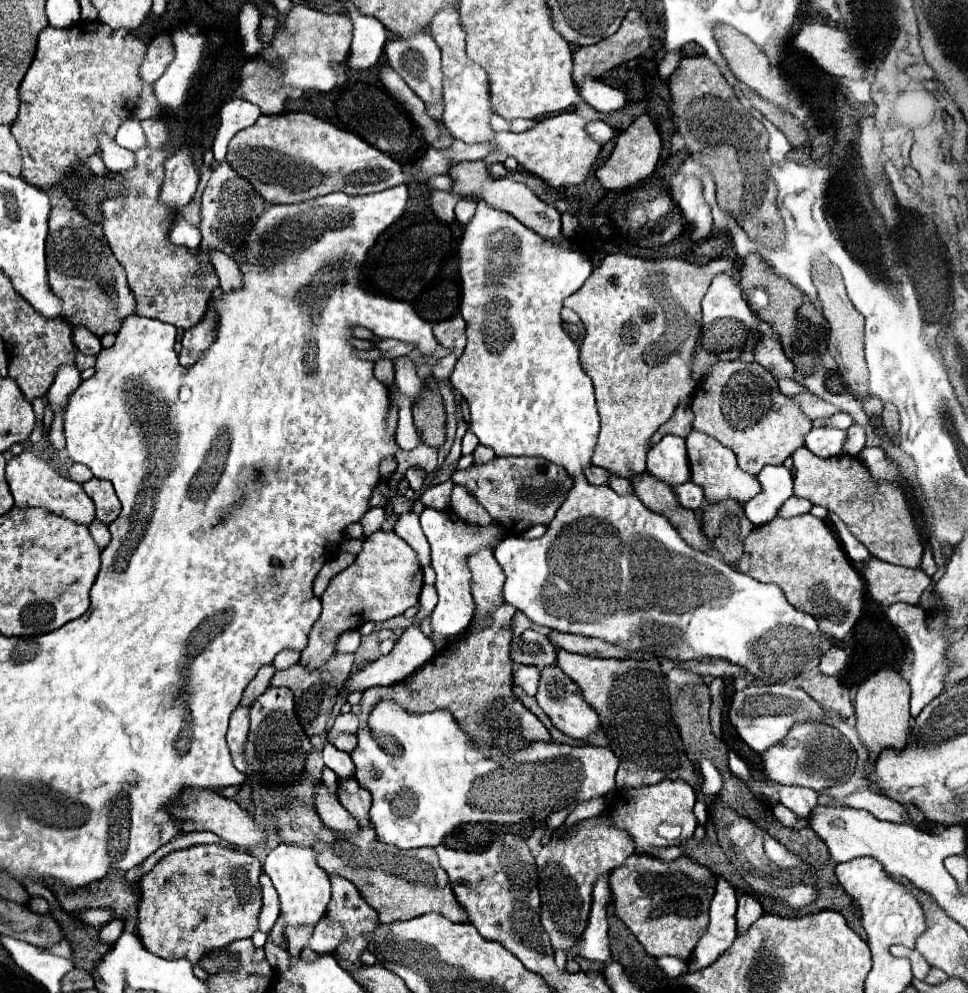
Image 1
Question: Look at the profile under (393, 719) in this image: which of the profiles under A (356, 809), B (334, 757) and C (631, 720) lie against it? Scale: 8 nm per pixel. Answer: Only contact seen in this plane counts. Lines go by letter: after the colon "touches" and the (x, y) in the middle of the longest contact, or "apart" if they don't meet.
A: touches (369, 793)
B: touches (353, 764)
C: touches (617, 766)

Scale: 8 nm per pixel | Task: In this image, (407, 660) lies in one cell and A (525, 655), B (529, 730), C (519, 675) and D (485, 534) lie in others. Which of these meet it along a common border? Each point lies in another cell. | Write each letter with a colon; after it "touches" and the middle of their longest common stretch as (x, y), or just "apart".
A: apart
B: touches (403, 678)
C: apart
D: touches (432, 644)

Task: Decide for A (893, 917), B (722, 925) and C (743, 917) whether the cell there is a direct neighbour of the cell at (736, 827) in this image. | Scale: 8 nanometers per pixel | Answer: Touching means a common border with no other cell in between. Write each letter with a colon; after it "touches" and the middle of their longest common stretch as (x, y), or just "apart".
A: touches (853, 899)
B: touches (729, 883)
C: touches (755, 897)

